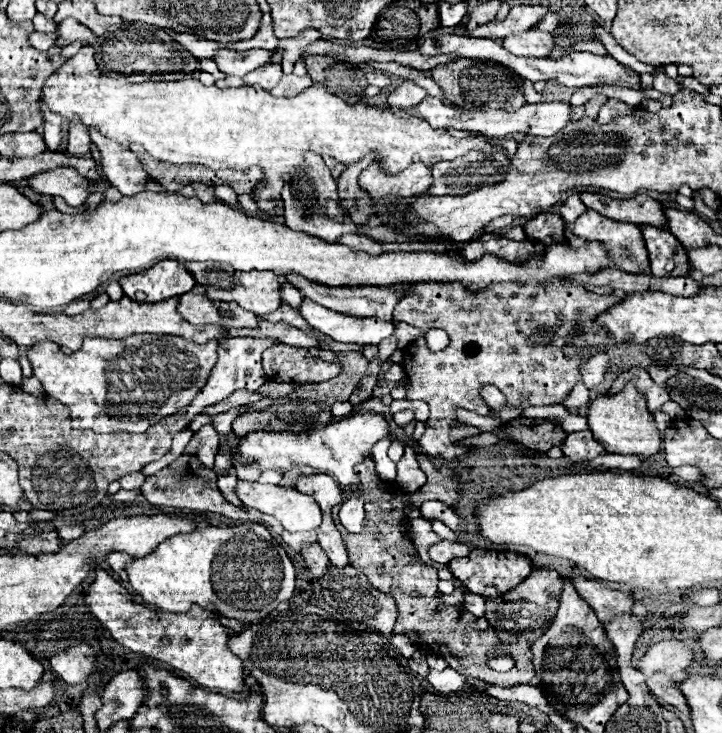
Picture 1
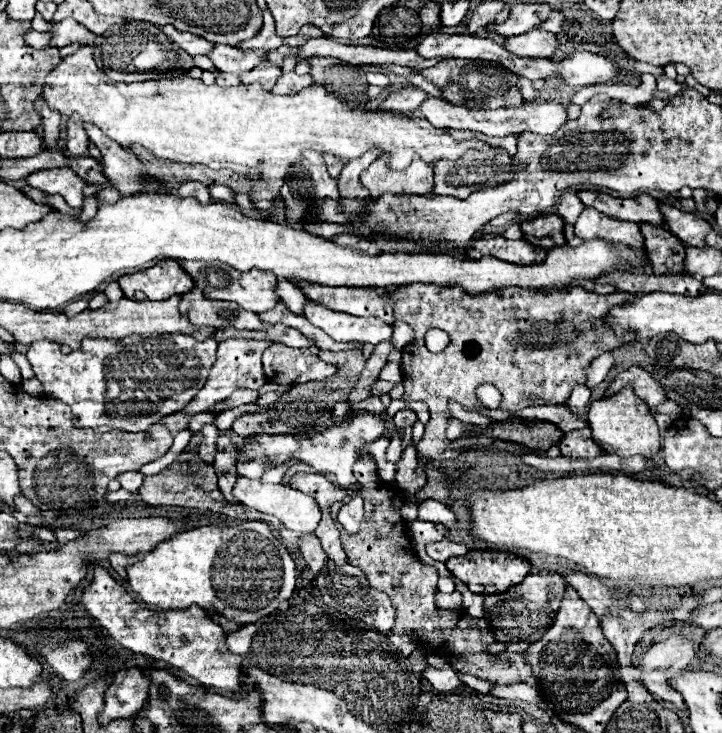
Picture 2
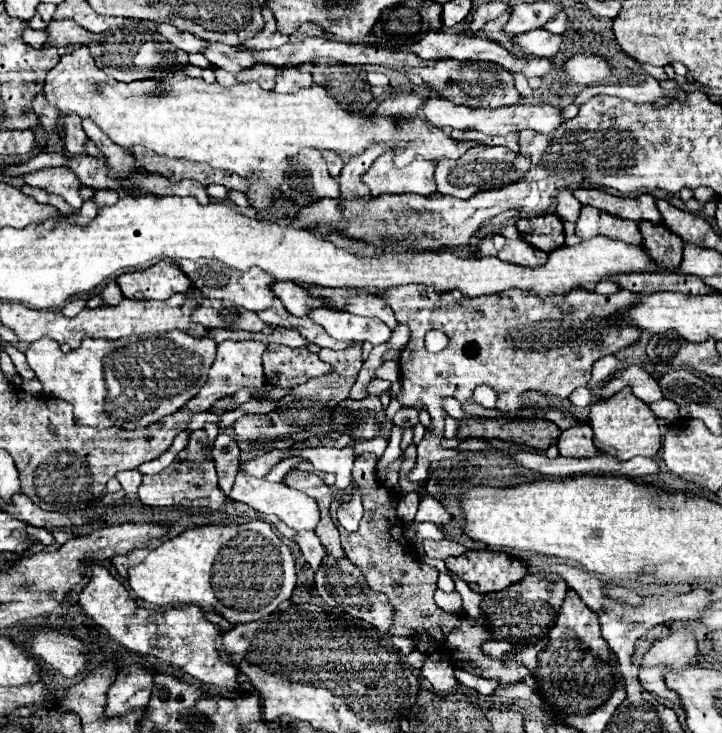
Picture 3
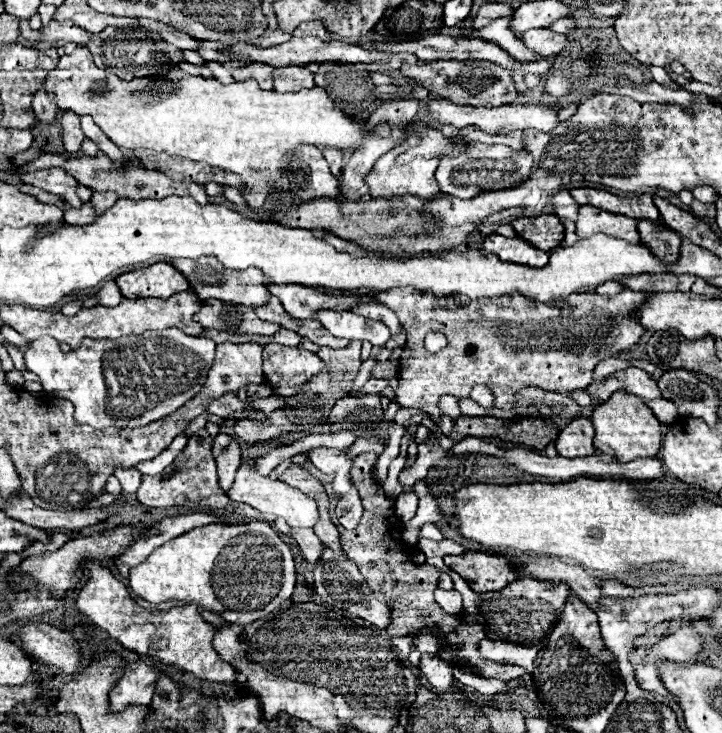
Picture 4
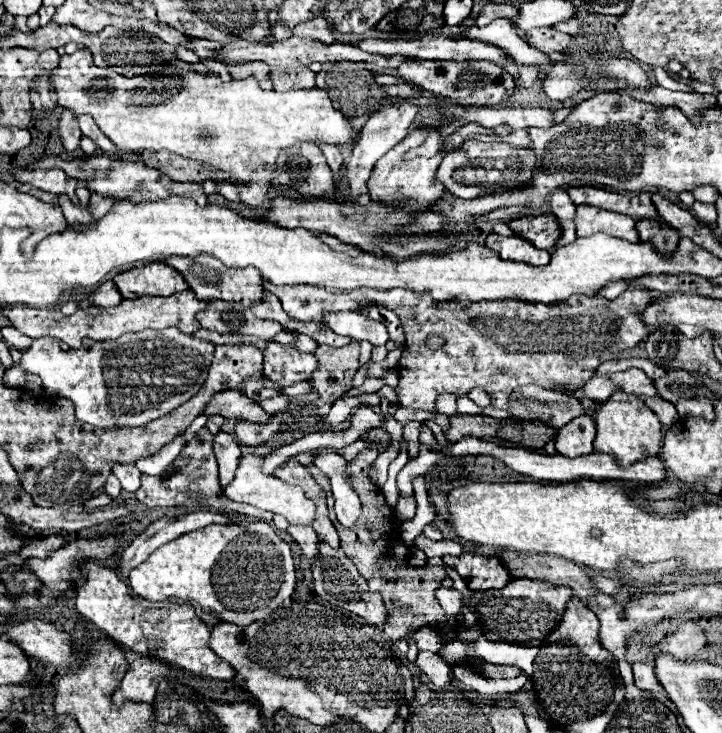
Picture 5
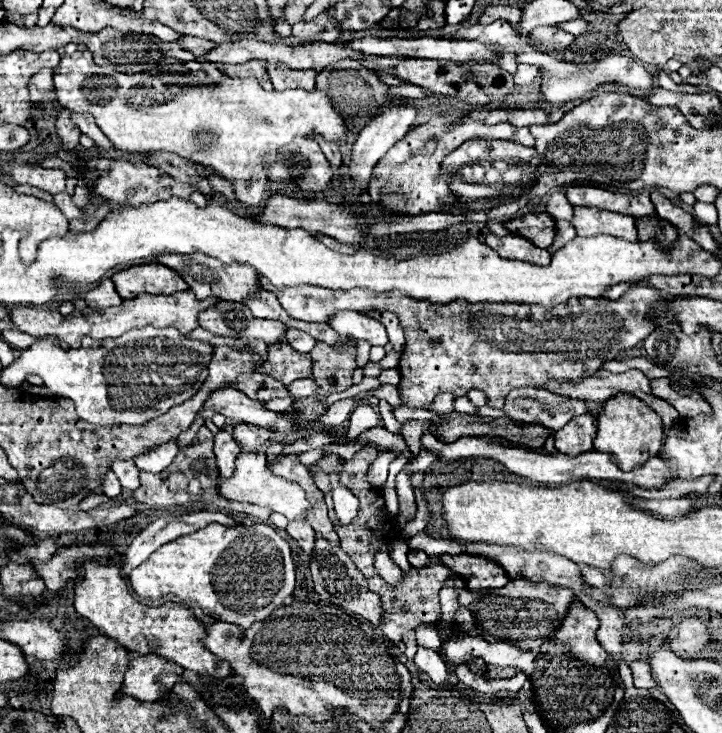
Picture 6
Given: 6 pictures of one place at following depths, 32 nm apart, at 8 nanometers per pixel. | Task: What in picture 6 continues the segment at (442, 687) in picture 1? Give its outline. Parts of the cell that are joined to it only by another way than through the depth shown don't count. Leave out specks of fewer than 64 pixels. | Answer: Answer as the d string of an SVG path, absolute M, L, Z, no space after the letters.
M418 648L414 664L422 672L426 672L430 676L430 680L436 684L436 688L444 686L446 676L448 676L448 668L446 668L446 664L444 664L444 660L442 660L442 656L438 652L426 650L426 648Z

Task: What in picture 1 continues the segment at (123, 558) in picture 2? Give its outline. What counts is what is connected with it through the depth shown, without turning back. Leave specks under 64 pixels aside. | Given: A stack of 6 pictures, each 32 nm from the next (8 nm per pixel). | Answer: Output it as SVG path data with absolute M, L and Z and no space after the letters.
M112 552L112 554L108 554L108 558L106 558L106 562L110 564L110 568L116 572L116 574L120 574L120 576L124 576L124 566L128 564L128 562L132 562L134 558L132 556L128 556L128 554L124 554L124 552Z

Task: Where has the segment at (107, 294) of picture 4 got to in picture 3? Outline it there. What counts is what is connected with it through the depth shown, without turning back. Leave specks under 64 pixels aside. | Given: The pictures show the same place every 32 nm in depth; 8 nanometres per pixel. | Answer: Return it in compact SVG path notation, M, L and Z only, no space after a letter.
M112 280L112 282L108 282L108 286L102 290L102 296L104 296L104 302L106 304L110 304L110 306L114 306L114 304L118 304L124 296L120 294L120 286L116 286L116 282Z

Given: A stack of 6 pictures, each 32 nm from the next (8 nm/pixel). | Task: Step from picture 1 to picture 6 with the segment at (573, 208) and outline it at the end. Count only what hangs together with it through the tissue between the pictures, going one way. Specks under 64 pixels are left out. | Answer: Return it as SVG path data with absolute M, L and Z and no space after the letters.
M556 191L550 194L548 200L548 214L556 220L572 220L572 204L568 202L566 194L563 191Z

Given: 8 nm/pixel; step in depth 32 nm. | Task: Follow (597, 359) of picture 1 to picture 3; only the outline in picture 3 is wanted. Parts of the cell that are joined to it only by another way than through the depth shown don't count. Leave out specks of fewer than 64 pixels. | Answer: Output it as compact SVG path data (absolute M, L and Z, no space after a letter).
M614 356L600 358L600 362L596 362L596 366L590 370L588 388L594 388L596 384L600 384L612 370L618 370L618 368L622 368L622 362L618 362Z

